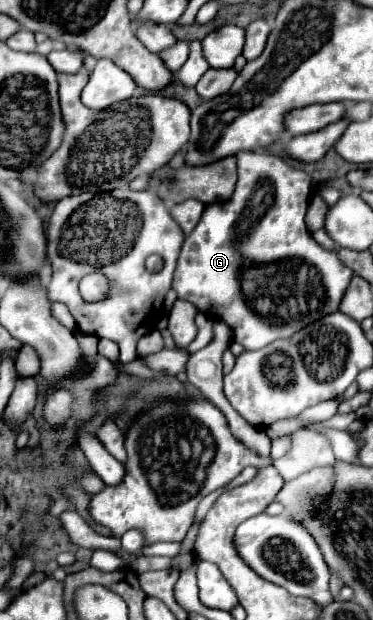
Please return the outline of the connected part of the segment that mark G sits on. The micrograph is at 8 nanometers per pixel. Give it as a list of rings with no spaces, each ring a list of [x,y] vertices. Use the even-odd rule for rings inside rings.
[[[241,152],[237,156],[237,172],[239,180],[231,200],[209,204],[195,230],[185,238],[173,276],[173,290],[181,300],[191,302],[201,312],[225,320],[233,332],[233,340],[245,350],[261,350],[275,340],[291,338],[297,330],[309,326],[309,322],[337,312],[355,274],[339,260],[339,248],[327,250],[319,246],[305,226],[305,212],[313,192],[313,182],[307,172],[291,168],[279,156],[259,152]],[[297,294],[305,296],[307,312],[277,312],[279,304],[291,296],[297,298]]]

